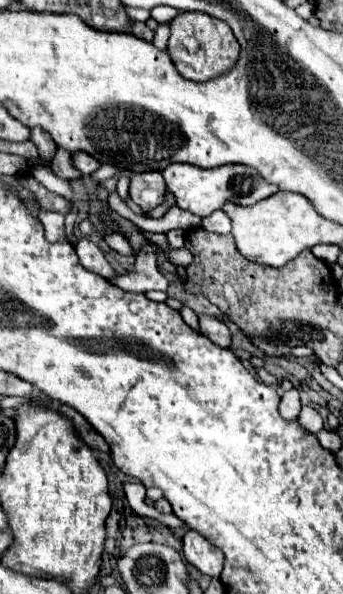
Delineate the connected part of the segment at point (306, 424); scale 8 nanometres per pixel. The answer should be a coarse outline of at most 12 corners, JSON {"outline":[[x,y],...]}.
{"outline":[[309,406],[301,408],[299,422],[317,434],[325,428],[321,414]]}

